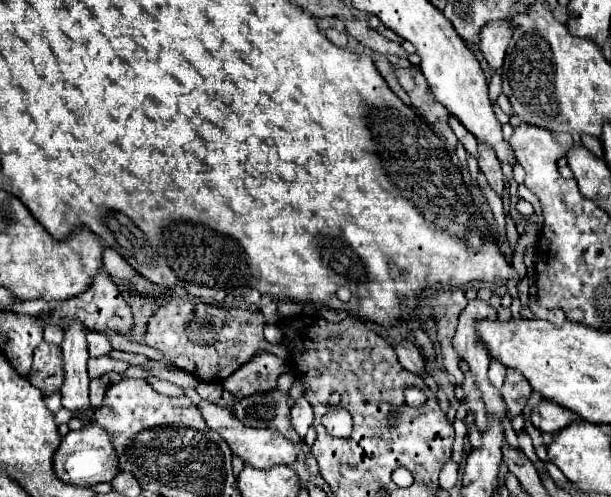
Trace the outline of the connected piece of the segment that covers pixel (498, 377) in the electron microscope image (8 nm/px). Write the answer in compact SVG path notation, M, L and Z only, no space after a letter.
M491 361L488 377L495 387L500 388L503 385L503 381L505 381L505 367L498 361Z

